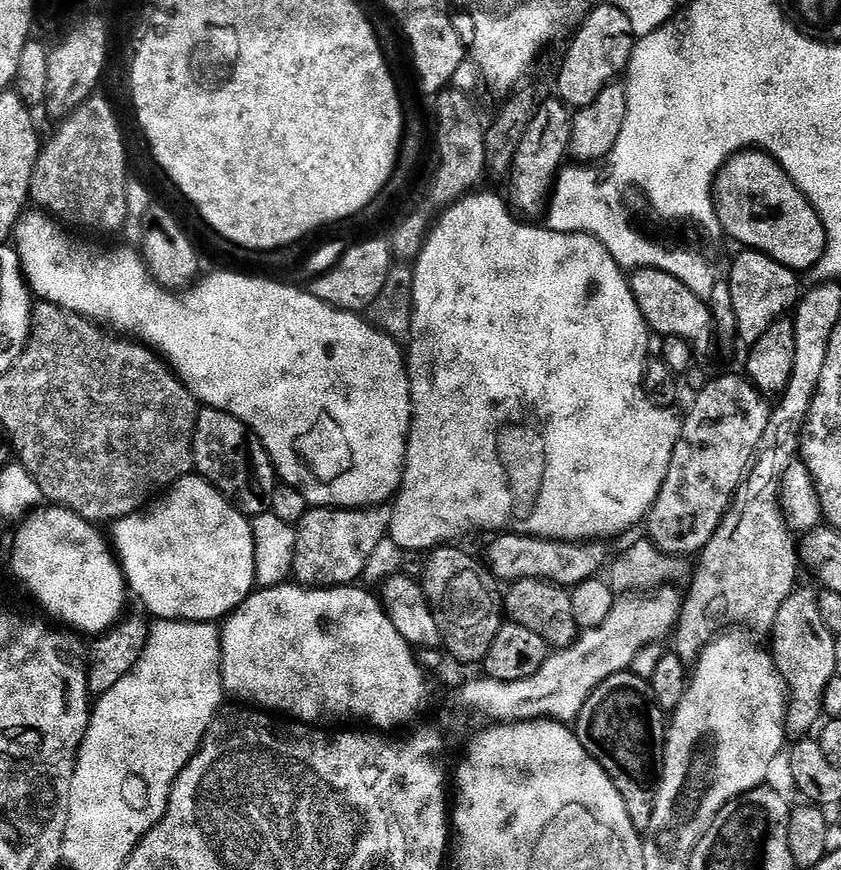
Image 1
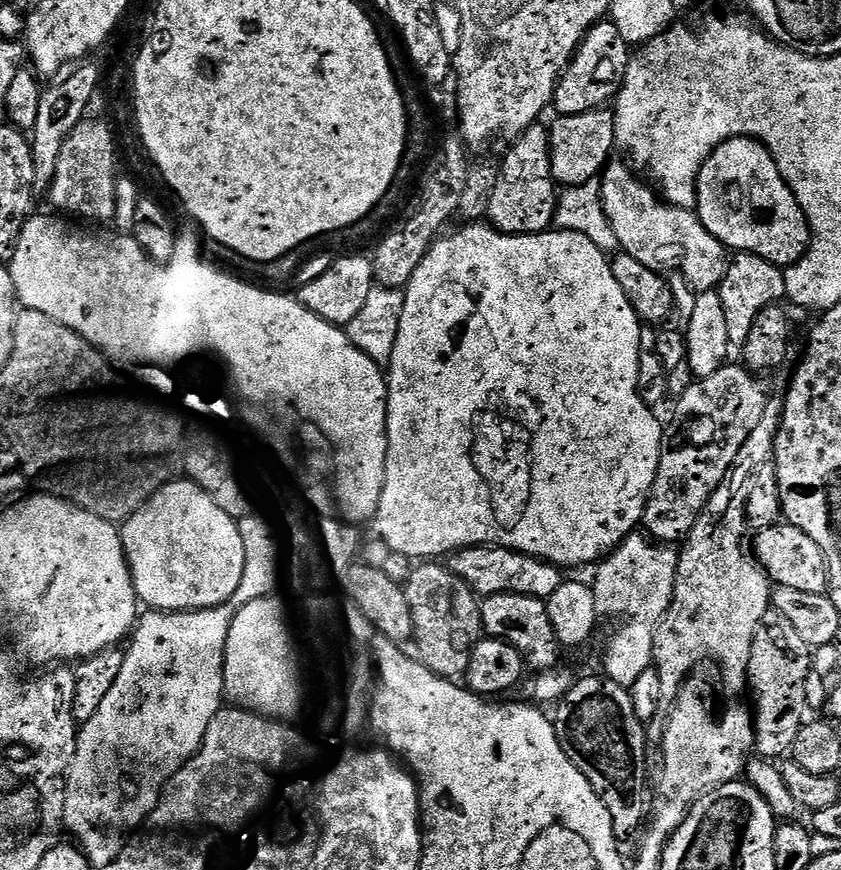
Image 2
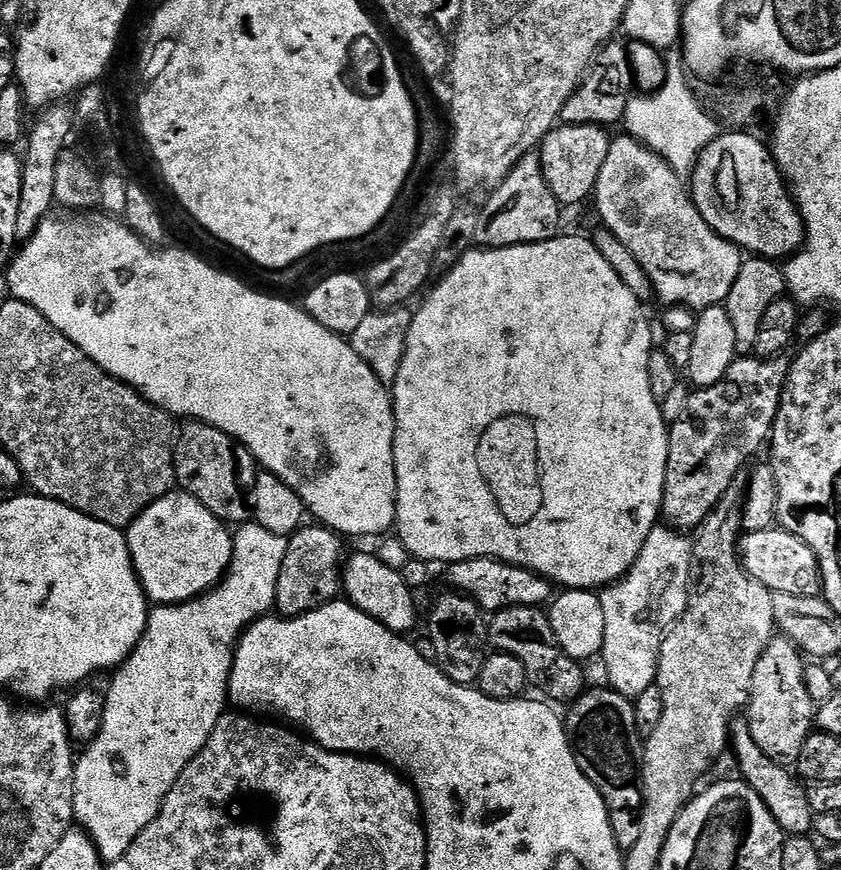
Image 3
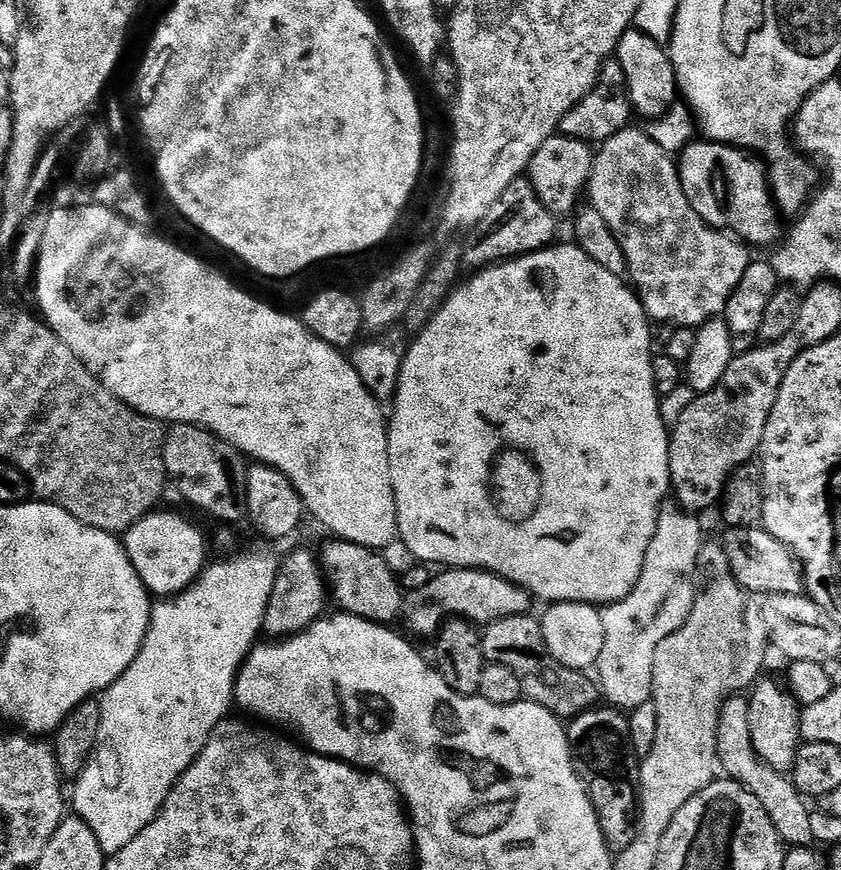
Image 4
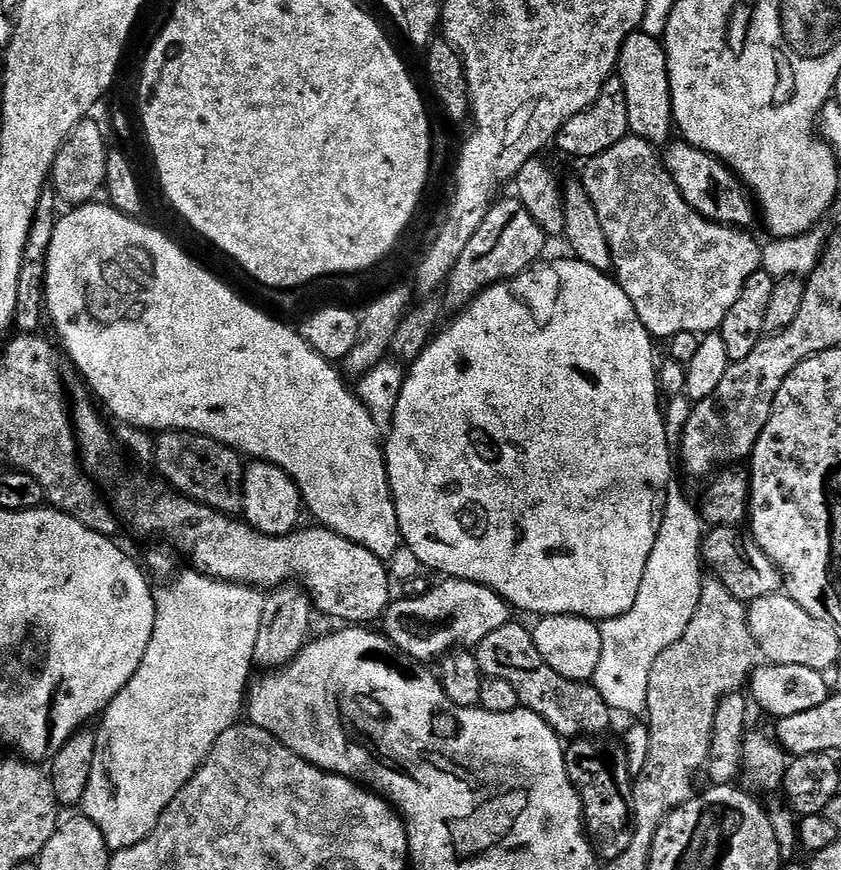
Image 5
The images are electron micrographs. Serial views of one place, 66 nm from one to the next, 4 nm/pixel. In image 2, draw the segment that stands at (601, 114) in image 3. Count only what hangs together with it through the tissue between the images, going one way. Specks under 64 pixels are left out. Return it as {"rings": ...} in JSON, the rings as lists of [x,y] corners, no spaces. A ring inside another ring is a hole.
{"rings":[[[611,22],[595,24],[584,36],[580,49],[556,85],[555,111],[561,116],[573,116],[611,105],[624,84],[629,59],[630,46],[626,38],[618,34],[618,26]]]}

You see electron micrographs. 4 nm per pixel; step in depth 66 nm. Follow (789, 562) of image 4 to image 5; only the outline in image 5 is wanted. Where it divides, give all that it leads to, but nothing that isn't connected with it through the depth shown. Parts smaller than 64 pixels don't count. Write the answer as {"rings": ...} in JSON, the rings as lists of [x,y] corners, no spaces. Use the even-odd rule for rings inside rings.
{"rings":[[[713,527],[712,533],[705,535],[702,540],[702,560],[705,565],[712,567],[711,575],[722,582],[722,586],[726,586],[726,590],[730,590],[730,594],[734,594],[734,598],[745,602],[751,602],[762,598],[763,596],[775,596],[781,591],[782,577],[779,568],[774,561],[766,555],[756,545],[755,540],[747,531],[740,528],[718,528]]]}

